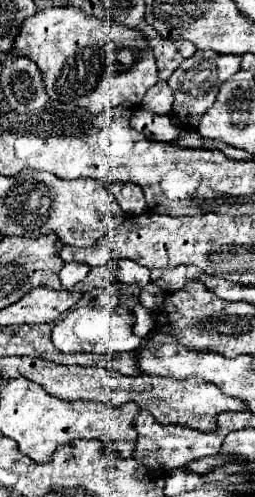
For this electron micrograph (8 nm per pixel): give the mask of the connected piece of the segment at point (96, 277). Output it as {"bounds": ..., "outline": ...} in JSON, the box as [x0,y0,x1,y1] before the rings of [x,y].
{"bounds":[72,266,116,293],"outline":[[[99,266],[93,268],[93,270],[86,275],[86,279],[76,284],[72,290],[86,293],[86,291],[92,291],[92,289],[96,289],[96,287],[108,287],[108,285],[112,285],[112,283],[116,283],[116,277],[110,273],[108,266]]]}

